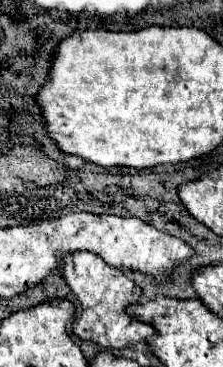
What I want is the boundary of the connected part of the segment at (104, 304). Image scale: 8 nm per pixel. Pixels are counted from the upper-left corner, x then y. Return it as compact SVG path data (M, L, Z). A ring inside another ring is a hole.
M90 251L66 255L62 257L60 273L66 277L66 283L82 303L82 315L76 319L72 327L74 335L78 335L82 341L90 341L100 345L102 349L112 351L112 349L134 347L136 343L148 343L156 335L154 327L140 323L138 319L126 313L126 307L140 301L142 289L132 279L128 279L122 271L104 263L102 257Z

